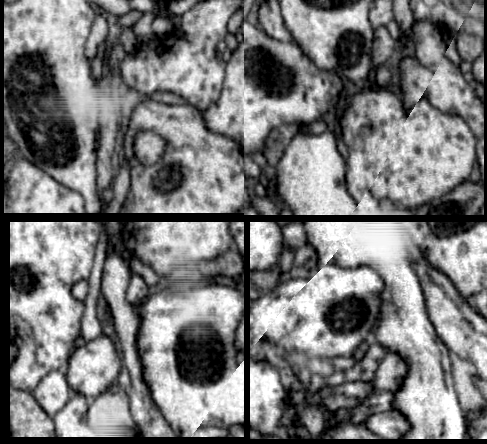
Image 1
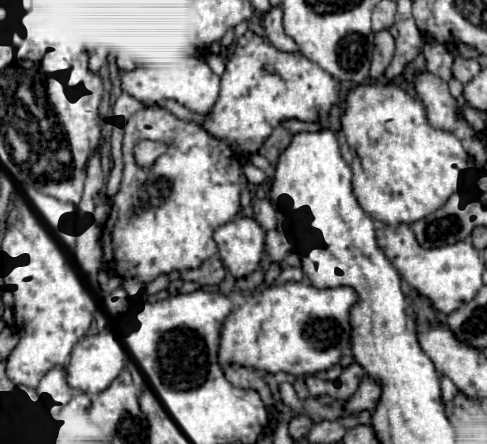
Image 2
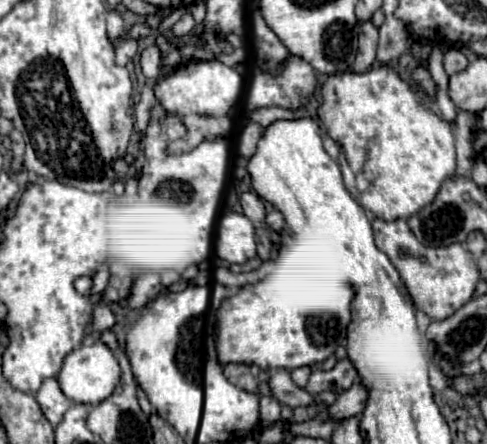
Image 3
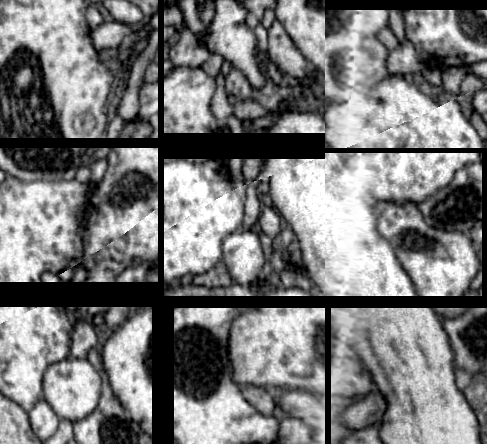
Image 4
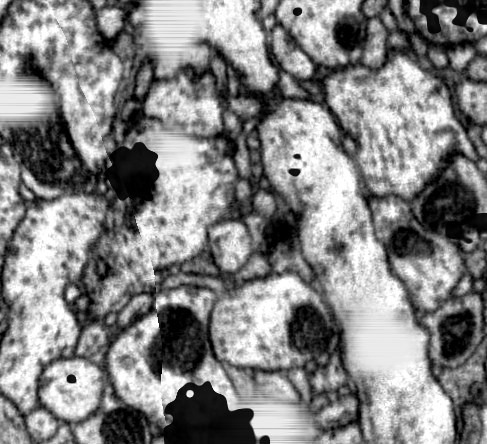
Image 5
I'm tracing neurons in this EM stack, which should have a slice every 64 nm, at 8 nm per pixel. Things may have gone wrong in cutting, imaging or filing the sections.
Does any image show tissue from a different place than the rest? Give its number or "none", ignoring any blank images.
none

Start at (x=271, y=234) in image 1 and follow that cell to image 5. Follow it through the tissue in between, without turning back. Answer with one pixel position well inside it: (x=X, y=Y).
(x=230, y=244)

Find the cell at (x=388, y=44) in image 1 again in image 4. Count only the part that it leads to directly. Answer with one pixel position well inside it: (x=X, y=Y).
(x=373, y=72)

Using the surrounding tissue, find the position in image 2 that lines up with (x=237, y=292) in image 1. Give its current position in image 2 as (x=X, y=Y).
(x=224, y=297)

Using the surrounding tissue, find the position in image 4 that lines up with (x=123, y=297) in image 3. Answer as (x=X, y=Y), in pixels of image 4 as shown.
(x=102, y=311)

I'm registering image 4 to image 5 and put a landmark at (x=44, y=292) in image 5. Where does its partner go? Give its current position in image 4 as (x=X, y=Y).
(x=15, y=277)

